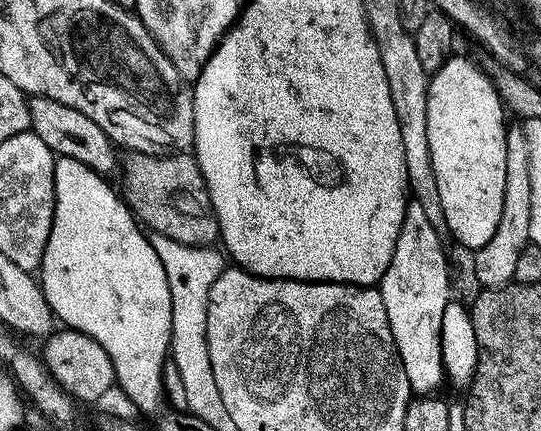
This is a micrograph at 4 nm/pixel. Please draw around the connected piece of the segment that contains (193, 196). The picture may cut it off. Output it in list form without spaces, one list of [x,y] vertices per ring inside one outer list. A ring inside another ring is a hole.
[[[128,152],[122,158],[123,189],[121,196],[128,209],[151,233],[169,235],[177,243],[214,246],[220,240],[219,221],[209,199],[201,167],[190,152],[167,153]]]

